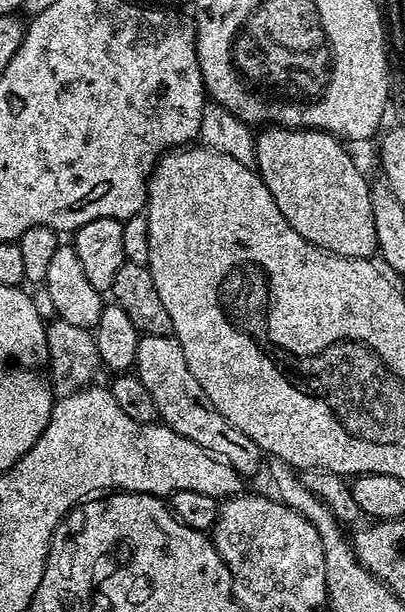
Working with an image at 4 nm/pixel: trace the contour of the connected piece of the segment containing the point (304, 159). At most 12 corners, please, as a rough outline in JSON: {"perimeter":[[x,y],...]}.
{"perimeter":[[265,128],[255,169],[328,254],[378,253],[371,182],[325,130]]}

